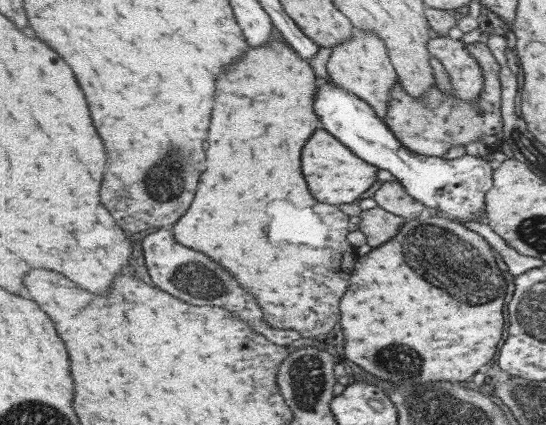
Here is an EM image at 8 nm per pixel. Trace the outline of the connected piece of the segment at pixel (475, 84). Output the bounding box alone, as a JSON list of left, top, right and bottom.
[429,36,486,103]

